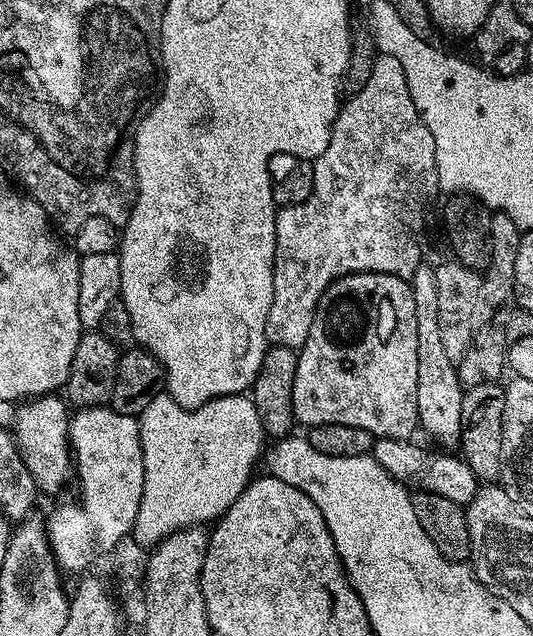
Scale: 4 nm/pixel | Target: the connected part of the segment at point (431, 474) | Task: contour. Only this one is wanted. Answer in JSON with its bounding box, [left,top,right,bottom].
[371,439,479,505]

